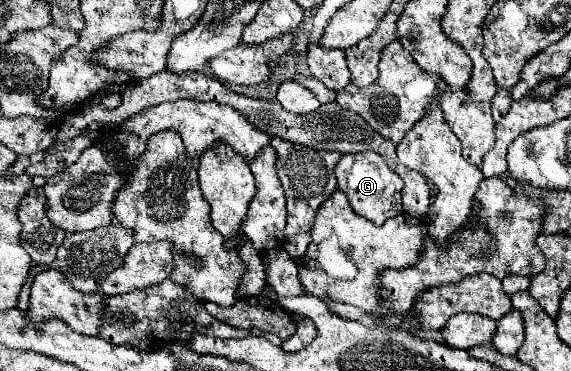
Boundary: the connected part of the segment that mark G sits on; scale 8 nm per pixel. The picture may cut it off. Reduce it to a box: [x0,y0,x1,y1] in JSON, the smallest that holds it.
[335,151,403,225]

